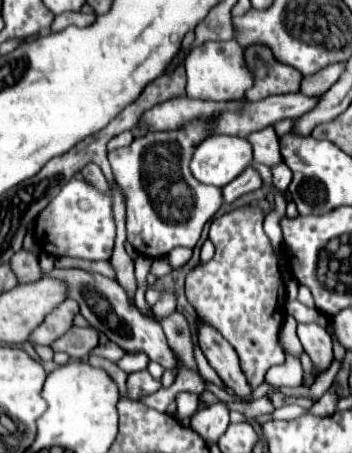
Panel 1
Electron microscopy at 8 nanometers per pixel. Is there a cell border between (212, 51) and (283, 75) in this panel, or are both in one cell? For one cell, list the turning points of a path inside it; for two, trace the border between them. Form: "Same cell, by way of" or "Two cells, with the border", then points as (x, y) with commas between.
Two cells, with the border (244, 49), (244, 58), (246, 59), (246, 64), (248, 64), (250, 70), (253, 72), (254, 75), (254, 85), (245, 93), (245, 100)

